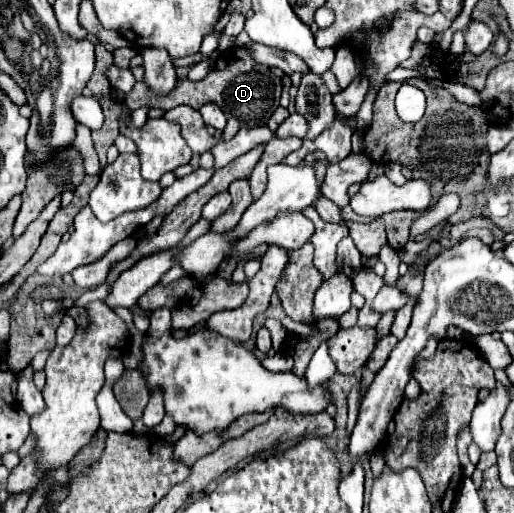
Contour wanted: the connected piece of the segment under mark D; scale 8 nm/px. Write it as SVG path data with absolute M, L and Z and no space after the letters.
M232 47L218 55L214 69L198 83L192 83L189 79L179 79L172 93L162 95L160 101L156 101L156 93L146 85L146 83L136 83L126 95L126 105L130 111L142 107L142 105L152 105L152 107L162 107L162 109L172 109L176 105L189 105L194 109L199 109L204 103L216 103L226 119L228 127L222 133L222 139L232 139L238 129L242 127L256 127L256 125L266 125L274 109L280 105L280 93L282 93L282 83L280 77L276 77L268 65L256 63L250 49L246 47Z

